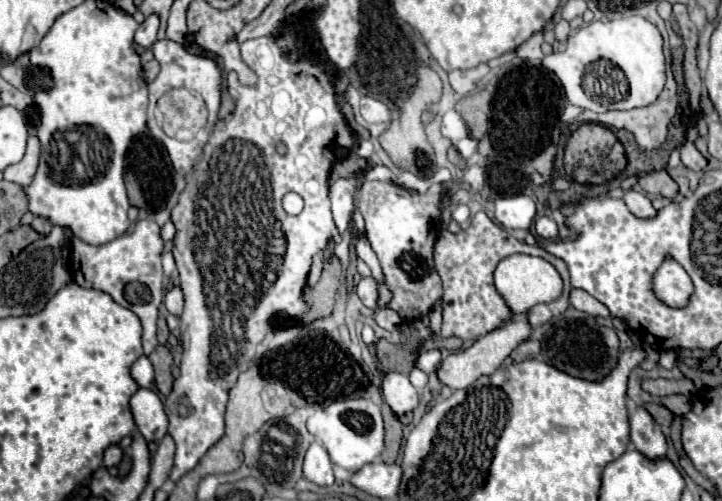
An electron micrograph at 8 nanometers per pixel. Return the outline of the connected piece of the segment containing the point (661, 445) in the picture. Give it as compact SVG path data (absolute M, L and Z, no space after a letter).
M639 406L631 418L631 442L649 460L661 460L667 452L667 440L653 418Z

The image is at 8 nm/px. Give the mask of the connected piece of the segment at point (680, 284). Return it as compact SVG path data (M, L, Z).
M665 260L661 264L653 278L653 286L655 294L669 306L685 306L693 292L691 278L675 260Z

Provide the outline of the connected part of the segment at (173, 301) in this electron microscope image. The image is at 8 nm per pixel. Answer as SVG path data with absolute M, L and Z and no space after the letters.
M171 288L165 296L165 306L167 310L173 314L173 316L181 316L181 310L183 310L183 294L181 294L181 288Z

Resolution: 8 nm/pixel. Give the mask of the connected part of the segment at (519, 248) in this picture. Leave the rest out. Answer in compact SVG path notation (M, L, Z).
M477 212L473 216L469 228L461 230L459 234L451 234L449 230L443 230L435 244L435 266L443 280L443 288L445 288L445 292L443 292L443 326L441 326L443 338L457 336L465 342L475 342L479 336L489 334L493 328L501 328L501 326L509 324L513 314L509 312L509 304L505 304L505 300L501 300L501 294L497 292L497 288L493 288L493 272L503 258L519 254L519 252L541 256L547 262L551 262L557 268L557 272L561 274L563 284L565 284L561 298L557 298L555 302L549 302L549 304L537 304L527 312L527 320L529 320L531 328L539 328L549 318L567 310L569 292L571 292L567 264L561 258L545 252L539 246L529 246L525 242L519 242L507 230L503 230L495 222L491 222L485 212Z

